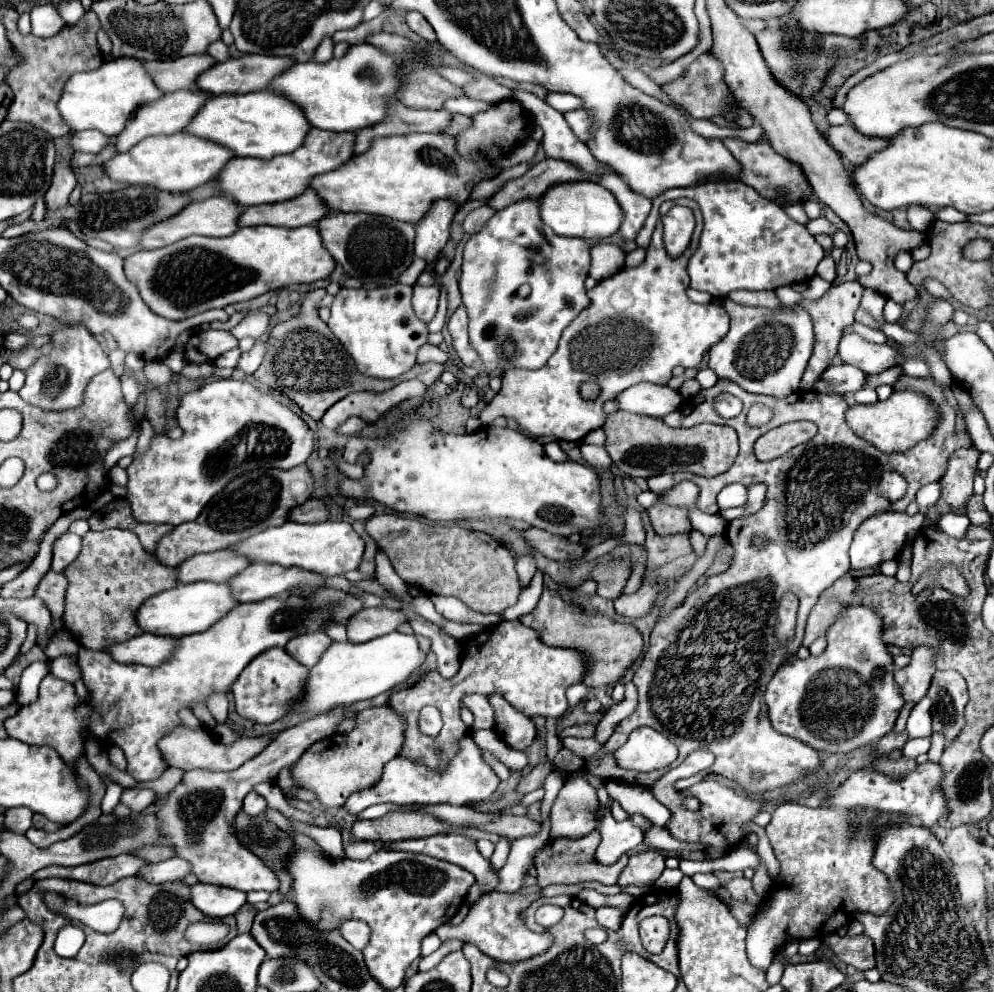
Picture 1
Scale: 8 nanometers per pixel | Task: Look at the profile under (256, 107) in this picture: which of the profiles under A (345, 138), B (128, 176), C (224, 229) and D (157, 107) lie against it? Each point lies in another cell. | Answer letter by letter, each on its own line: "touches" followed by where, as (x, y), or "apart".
A: touches (276, 155)
B: touches (211, 140)
C: apart
D: touches (198, 111)

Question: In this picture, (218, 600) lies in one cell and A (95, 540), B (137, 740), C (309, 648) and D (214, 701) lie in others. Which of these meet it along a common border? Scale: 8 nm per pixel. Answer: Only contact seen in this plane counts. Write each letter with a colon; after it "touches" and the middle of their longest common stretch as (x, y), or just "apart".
A: touches (148, 599)
B: touches (212, 625)
C: apart
D: apart

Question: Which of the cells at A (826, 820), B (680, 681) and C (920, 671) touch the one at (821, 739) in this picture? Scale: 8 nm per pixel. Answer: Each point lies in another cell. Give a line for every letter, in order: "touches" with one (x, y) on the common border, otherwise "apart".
A: apart
B: touches (765, 700)
C: touches (898, 687)

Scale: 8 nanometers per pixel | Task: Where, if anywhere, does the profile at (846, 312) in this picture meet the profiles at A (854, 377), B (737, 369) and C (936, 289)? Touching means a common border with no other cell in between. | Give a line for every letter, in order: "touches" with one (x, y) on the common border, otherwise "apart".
A: touches (819, 376)
B: touches (813, 344)
C: apart

